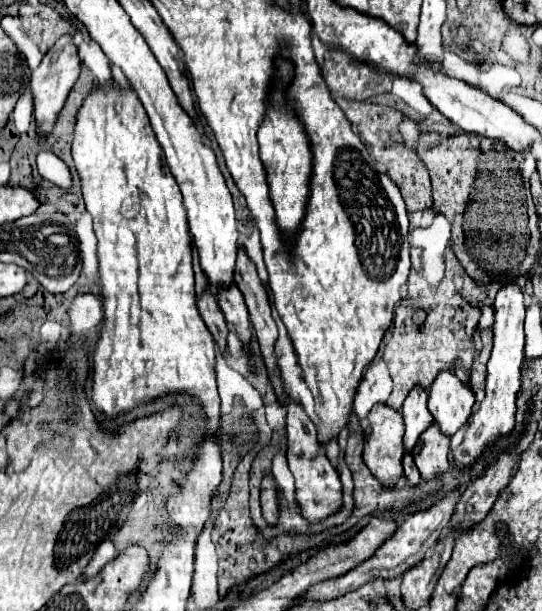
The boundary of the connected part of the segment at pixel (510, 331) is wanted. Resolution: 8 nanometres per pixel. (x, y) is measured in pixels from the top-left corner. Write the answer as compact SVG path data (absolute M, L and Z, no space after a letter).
M508 281L500 287L494 311L494 349L488 361L488 377L486 377L486 397L474 415L474 421L458 449L452 449L454 463L458 467L472 465L482 451L492 445L500 435L508 435L514 429L514 413L516 413L516 393L520 389L520 367L524 361L524 295L518 283Z

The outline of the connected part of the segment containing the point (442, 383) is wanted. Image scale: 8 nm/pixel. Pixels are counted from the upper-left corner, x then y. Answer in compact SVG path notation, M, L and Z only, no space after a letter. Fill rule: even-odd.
M440 371L430 387L428 409L434 415L434 421L454 435L470 417L474 405L474 391L458 379L454 371Z

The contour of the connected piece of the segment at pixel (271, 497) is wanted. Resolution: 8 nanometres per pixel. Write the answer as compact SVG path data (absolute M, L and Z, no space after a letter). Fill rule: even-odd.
M266 477L262 481L262 513L264 513L264 519L274 525L276 519L278 519L278 497L276 497L276 485L272 481L272 477Z

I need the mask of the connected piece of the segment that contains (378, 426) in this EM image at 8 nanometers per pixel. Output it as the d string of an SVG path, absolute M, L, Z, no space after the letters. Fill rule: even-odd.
M378 403L368 413L368 425L364 431L364 463L380 479L384 487L394 487L402 477L402 455L404 455L404 419L392 407Z

